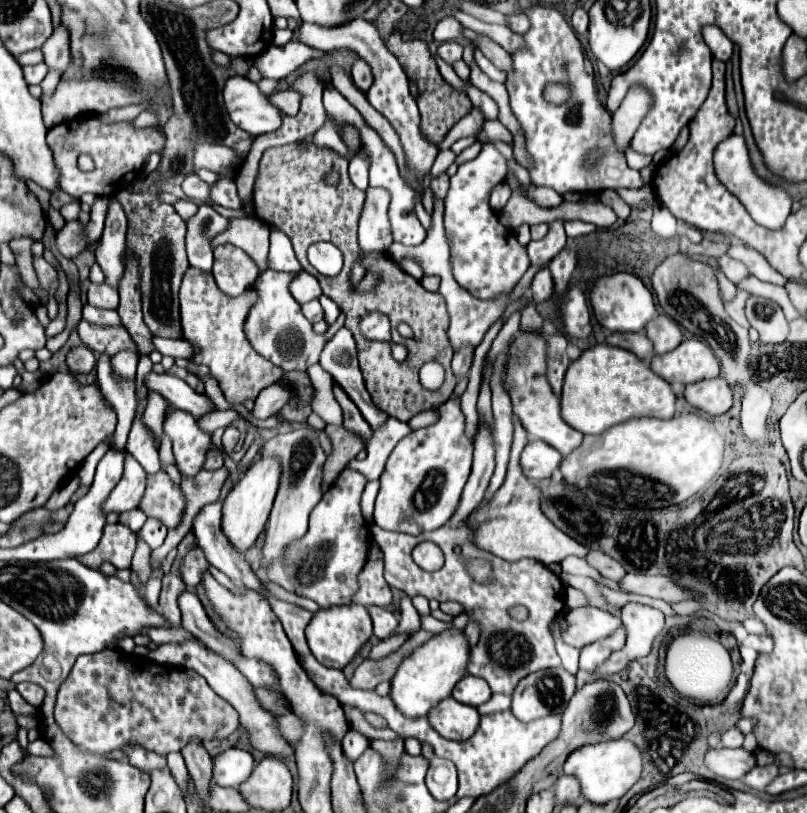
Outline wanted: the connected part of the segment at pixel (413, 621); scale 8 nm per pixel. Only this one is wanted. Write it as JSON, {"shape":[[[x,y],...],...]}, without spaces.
{"shape":[[[404,596],[400,602],[400,622],[398,622],[398,632],[392,632],[390,636],[396,634],[412,634],[420,630],[420,616],[416,612],[416,608],[410,602],[410,596]]]}

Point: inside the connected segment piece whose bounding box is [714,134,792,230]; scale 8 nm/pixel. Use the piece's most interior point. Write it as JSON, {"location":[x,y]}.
{"location":[770,207]}

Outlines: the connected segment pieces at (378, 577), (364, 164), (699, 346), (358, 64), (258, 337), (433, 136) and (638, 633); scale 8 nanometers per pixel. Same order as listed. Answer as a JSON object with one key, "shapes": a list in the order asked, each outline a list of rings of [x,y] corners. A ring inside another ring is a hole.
{"shapes":[[[[372,560],[364,566],[364,570],[358,576],[360,590],[354,596],[354,604],[376,604],[376,606],[390,606],[392,604],[392,592],[390,586],[384,580],[382,572],[382,560]]],[[[356,156],[352,162],[350,162],[350,180],[356,188],[360,190],[366,190],[368,188],[368,160],[362,158],[362,156]]],[[[702,338],[684,340],[674,352],[654,356],[650,368],[670,384],[692,384],[702,378],[716,378],[720,372],[718,358]]],[[[356,60],[356,62],[354,62],[354,66],[352,66],[352,80],[354,80],[354,84],[358,84],[358,88],[362,88],[364,92],[370,88],[374,76],[372,76],[372,72],[370,72],[370,68],[368,68],[368,64],[366,64],[364,60]]],[[[266,270],[258,276],[258,282],[254,288],[258,290],[260,300],[252,306],[248,320],[244,324],[244,330],[252,348],[260,356],[268,358],[272,364],[284,370],[306,372],[310,364],[318,362],[318,356],[326,346],[326,340],[330,340],[330,336],[334,336],[344,326],[344,312],[338,316],[334,324],[329,326],[326,334],[316,334],[312,330],[312,324],[300,312],[300,304],[290,294],[288,286],[294,280],[294,276],[296,276],[294,272],[278,272],[278,270]]],[[[394,30],[386,42],[386,46],[390,48],[390,52],[394,56],[398,56],[404,72],[408,78],[412,78],[416,84],[418,84],[418,90],[420,90],[420,96],[418,96],[418,108],[420,108],[420,116],[422,116],[422,134],[432,140],[434,144],[438,144],[446,132],[464,116],[470,112],[472,108],[472,102],[470,98],[466,96],[466,92],[458,90],[458,88],[452,88],[444,78],[442,74],[438,72],[438,66],[432,58],[432,54],[428,52],[428,46],[426,42],[404,42],[402,40],[402,34],[398,30]]],[[[628,602],[622,608],[620,620],[628,632],[626,646],[614,652],[604,664],[600,664],[594,670],[600,676],[612,676],[622,668],[626,668],[632,660],[648,656],[654,638],[664,628],[664,614],[660,610],[646,604],[636,604],[636,602]]]]}

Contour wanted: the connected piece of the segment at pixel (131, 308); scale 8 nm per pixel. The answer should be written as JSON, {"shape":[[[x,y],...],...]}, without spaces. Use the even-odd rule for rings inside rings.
{"shape":[[[130,260],[124,276],[120,280],[120,306],[118,306],[118,314],[122,318],[124,328],[128,330],[128,334],[132,336],[132,340],[138,344],[140,354],[150,354],[152,348],[152,332],[146,328],[144,320],[142,320],[142,308],[140,308],[140,274],[136,268],[136,262]]]}

